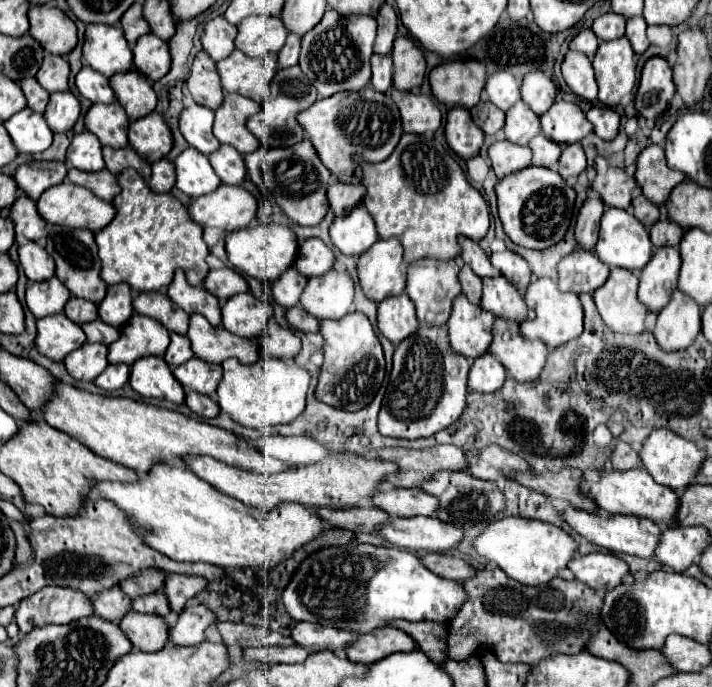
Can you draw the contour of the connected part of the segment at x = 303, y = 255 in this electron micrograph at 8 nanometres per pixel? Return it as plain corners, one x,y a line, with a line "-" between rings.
308,238
300,244
298,256
296,256
296,270
304,276
320,276
328,272
334,264
334,252
320,240
320,238

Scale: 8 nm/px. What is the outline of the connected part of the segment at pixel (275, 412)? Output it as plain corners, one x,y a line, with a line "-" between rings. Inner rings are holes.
236,358
222,362
224,378
218,386
218,404
234,422
246,428
264,430
276,424
288,424
304,412
306,392
310,384
310,374
300,368
294,360
258,358
258,362
246,366

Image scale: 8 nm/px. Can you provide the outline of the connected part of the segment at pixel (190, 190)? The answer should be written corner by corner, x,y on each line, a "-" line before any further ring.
192,146
180,152
180,156
176,156
174,168
176,168
176,188
180,188
184,194
192,198
208,194
220,184
220,178
216,176
208,158

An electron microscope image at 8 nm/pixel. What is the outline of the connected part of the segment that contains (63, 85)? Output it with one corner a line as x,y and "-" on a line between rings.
46,54
42,66
36,74
36,80
50,94
64,92
64,90
68,90
68,74
70,74
70,66
62,56

